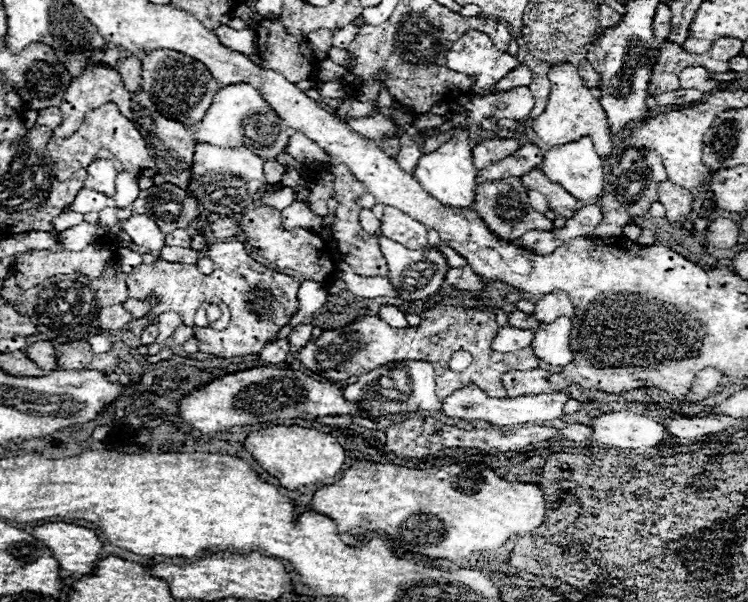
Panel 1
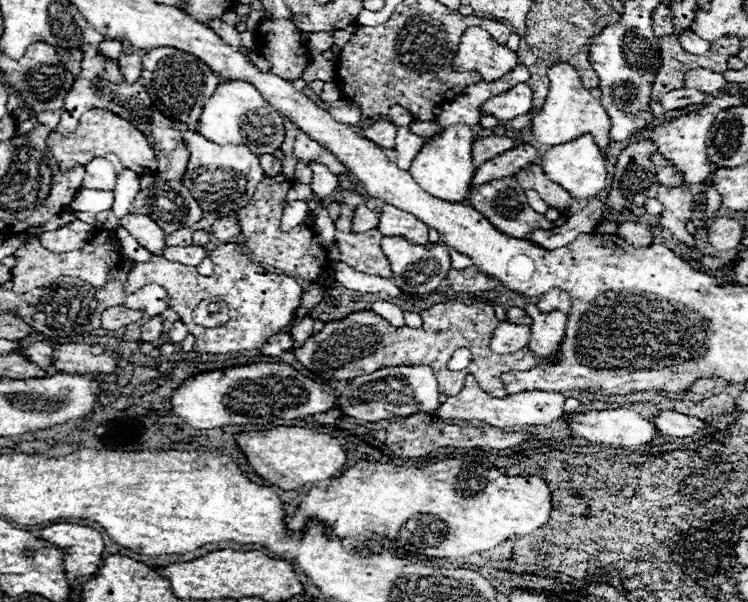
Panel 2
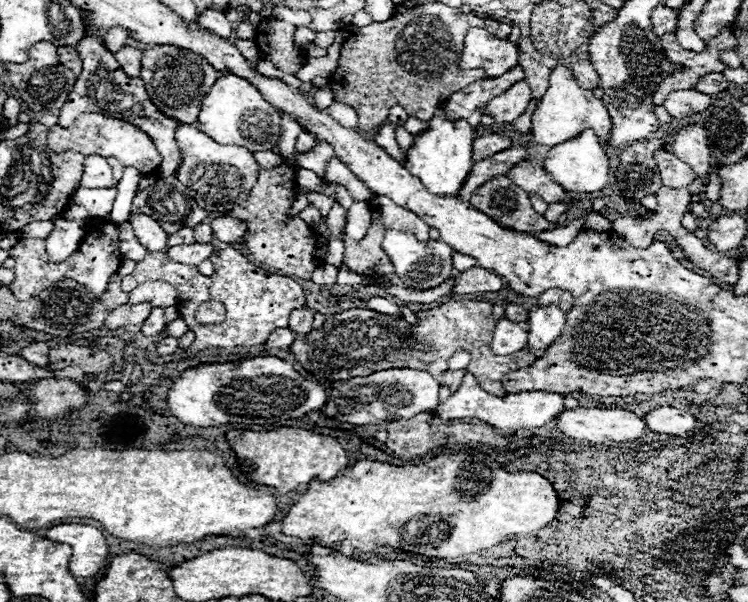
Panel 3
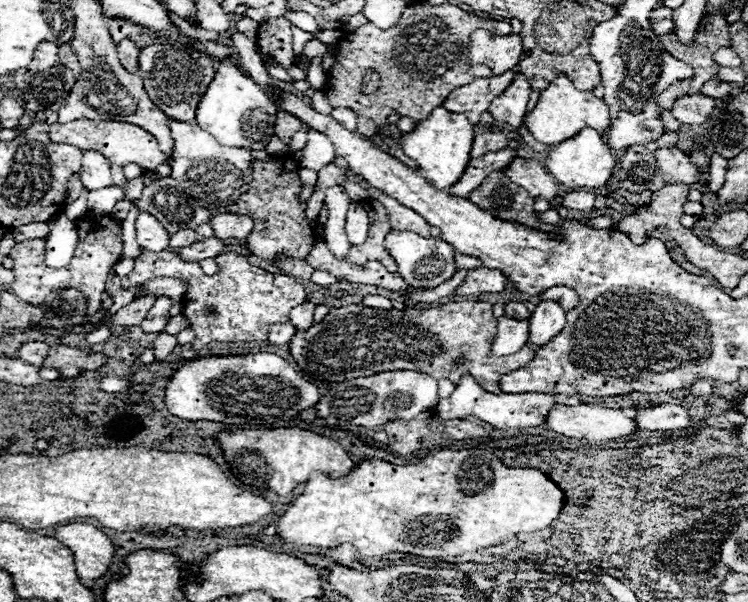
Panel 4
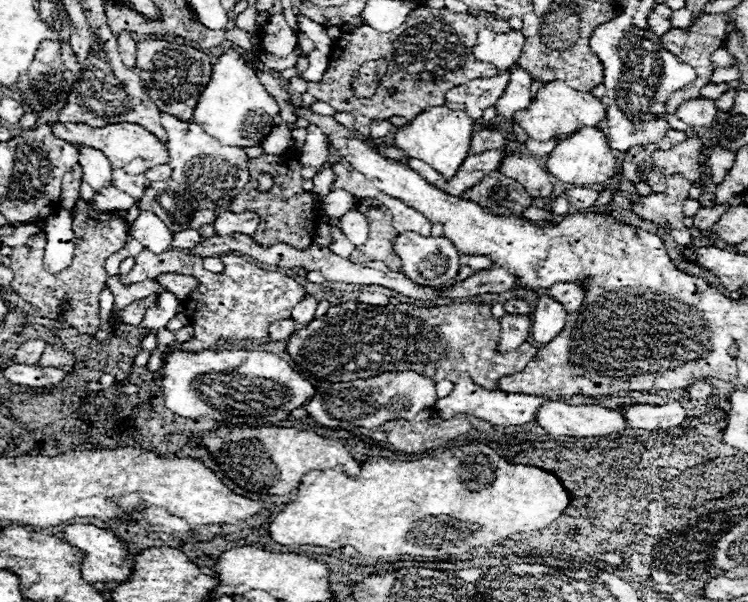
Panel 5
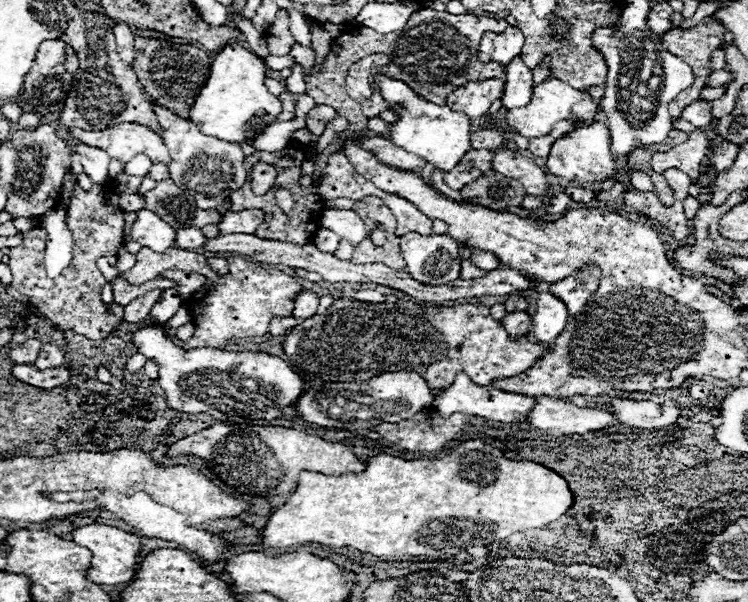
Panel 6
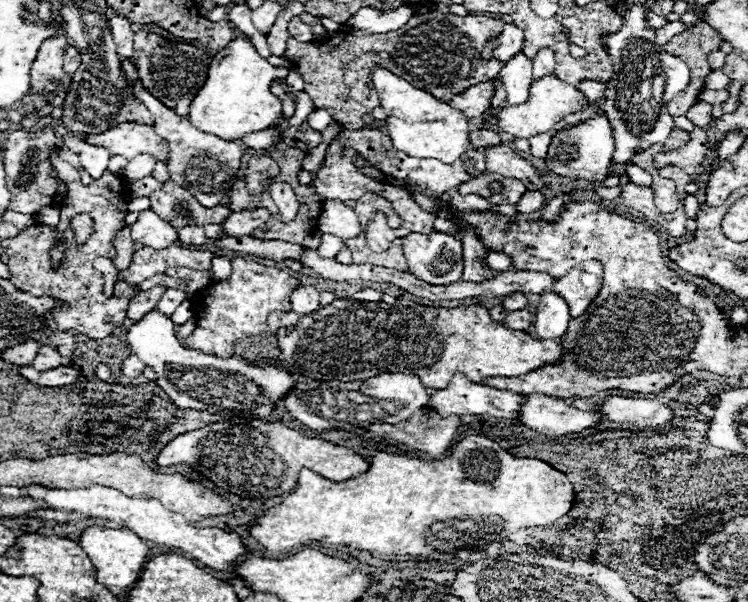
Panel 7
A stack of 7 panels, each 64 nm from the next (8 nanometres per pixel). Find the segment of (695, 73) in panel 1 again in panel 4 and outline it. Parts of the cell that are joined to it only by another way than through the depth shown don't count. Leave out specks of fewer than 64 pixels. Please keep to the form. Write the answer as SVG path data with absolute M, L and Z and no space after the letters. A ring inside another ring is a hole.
M712 76L710 80L706 80L700 88L700 94L704 96L712 96L712 98L722 98L726 94L732 92L732 86L728 82L722 82L718 76Z

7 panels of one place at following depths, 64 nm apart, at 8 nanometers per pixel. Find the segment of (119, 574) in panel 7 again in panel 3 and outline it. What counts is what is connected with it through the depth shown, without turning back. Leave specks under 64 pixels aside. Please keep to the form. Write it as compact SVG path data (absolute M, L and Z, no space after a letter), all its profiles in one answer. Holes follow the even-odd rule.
M60 524L50 528L44 534L48 540L58 544L70 544L74 550L74 556L68 562L68 568L74 576L94 576L100 572L100 568L106 562L106 540L100 530L94 526L82 526L82 524Z

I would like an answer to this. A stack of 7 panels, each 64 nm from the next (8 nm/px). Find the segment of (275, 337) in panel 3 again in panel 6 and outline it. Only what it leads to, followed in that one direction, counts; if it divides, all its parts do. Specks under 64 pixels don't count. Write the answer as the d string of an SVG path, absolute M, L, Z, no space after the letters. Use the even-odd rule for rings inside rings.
M288 316L288 318L272 318L272 322L270 322L270 334L272 336L284 336L294 326L298 326L298 320L294 316Z

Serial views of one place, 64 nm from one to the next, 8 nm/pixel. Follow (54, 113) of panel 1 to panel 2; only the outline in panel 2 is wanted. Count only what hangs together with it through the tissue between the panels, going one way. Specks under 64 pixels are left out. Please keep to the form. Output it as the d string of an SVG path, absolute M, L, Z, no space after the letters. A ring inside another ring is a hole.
M46 110L46 112L38 112L38 122L48 126L50 130L54 130L60 122L60 110Z

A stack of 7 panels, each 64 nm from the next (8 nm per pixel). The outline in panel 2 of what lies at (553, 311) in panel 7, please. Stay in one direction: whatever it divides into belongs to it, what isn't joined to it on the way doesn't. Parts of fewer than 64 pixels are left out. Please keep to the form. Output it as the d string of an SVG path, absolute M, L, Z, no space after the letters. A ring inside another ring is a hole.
M526 304L524 310L534 320L534 324L532 324L532 338L530 338L528 348L534 354L538 354L540 358L554 360L556 354L558 354L558 348L562 344L562 338L566 334L568 316L564 316L560 312L552 312L548 316L542 316L538 312L536 304Z

